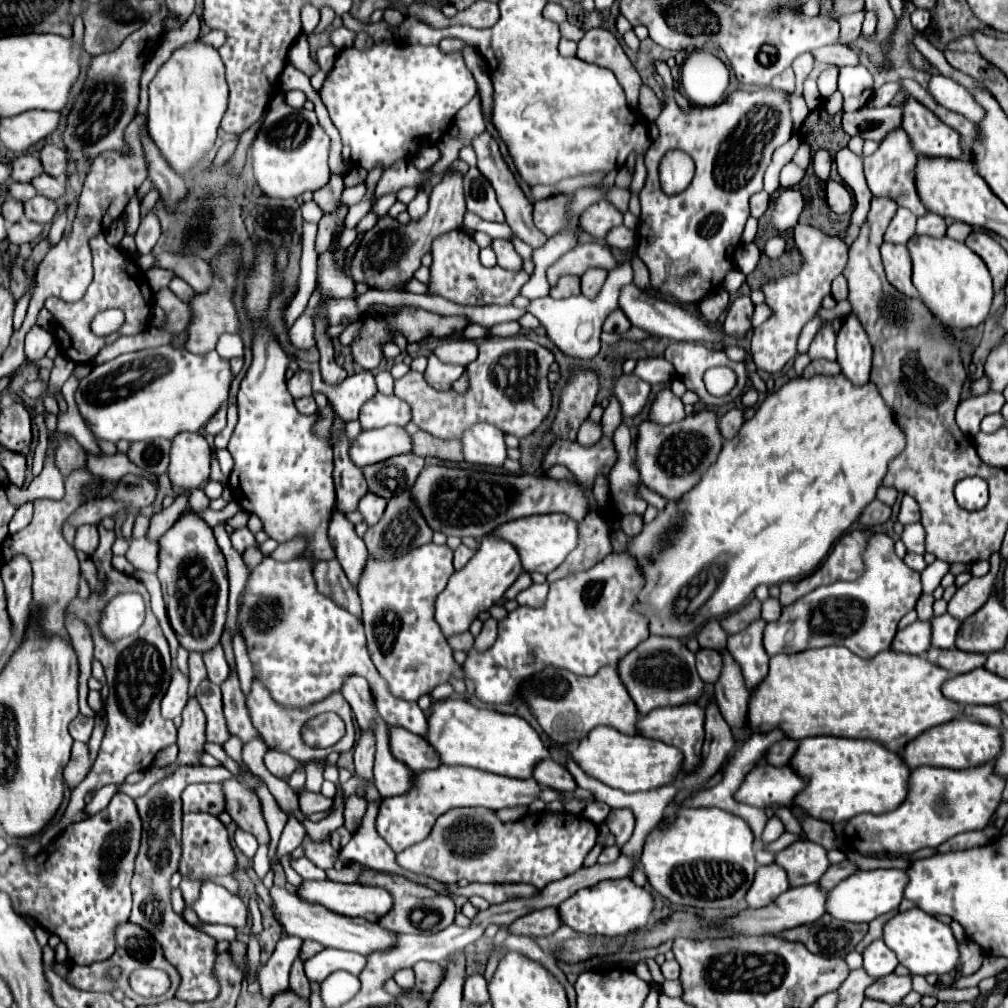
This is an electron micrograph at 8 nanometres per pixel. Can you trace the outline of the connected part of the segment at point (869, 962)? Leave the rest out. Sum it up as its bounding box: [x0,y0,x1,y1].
[862,940,898,978]

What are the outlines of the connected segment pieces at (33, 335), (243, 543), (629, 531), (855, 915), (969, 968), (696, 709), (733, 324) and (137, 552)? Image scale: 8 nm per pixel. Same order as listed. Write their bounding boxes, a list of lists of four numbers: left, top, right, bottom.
[[26,326,52,358],[230,528,260,554],[620,514,644,538],[828,870,908,922],[960,940,984,976],[638,704,704,776],[724,296,754,338],[126,538,158,572]]

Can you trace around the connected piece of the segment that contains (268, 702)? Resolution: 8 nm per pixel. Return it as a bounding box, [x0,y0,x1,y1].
[246,678,356,756]

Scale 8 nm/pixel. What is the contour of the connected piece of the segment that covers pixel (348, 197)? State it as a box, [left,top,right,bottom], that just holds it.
[342,182,366,206]

